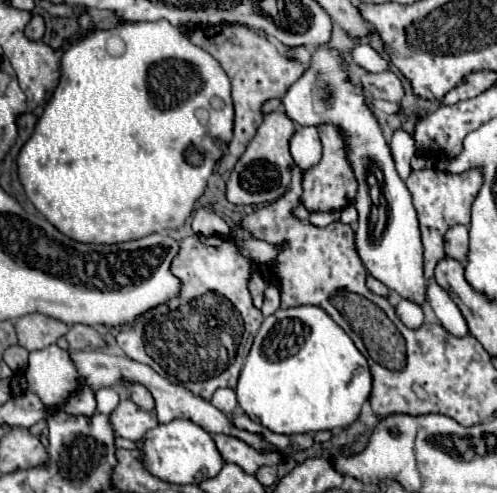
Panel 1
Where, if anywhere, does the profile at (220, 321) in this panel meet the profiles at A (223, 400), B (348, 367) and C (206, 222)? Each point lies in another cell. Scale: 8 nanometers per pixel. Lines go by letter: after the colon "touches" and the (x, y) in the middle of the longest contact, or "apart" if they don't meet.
A: touches (222, 387)
B: touches (241, 367)
C: touches (211, 235)

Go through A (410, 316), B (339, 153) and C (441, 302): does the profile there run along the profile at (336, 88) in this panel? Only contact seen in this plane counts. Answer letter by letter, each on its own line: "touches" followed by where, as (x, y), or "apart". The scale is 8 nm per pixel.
A: touches (413, 301)
B: touches (346, 154)
C: touches (425, 291)

